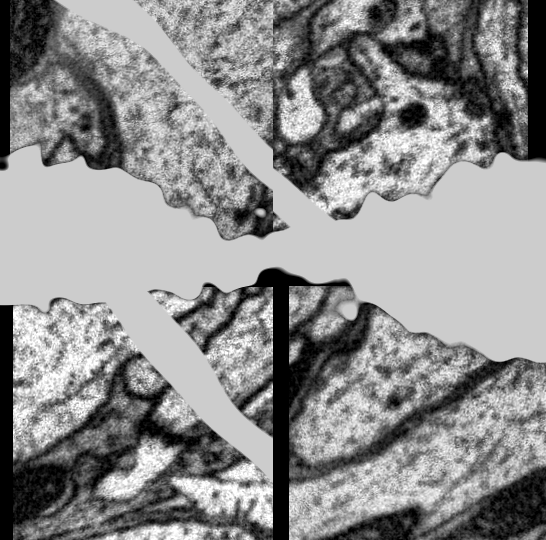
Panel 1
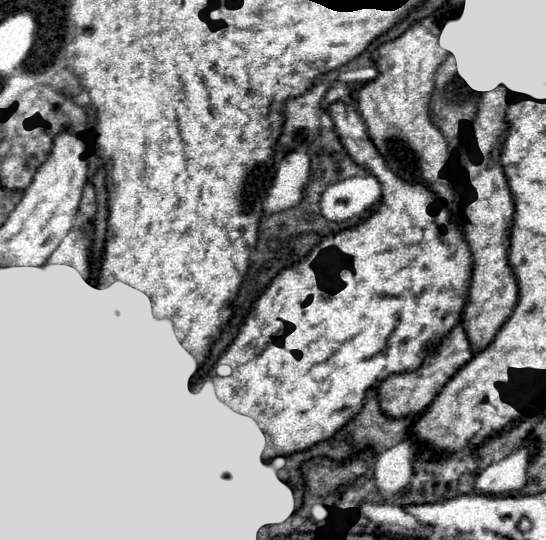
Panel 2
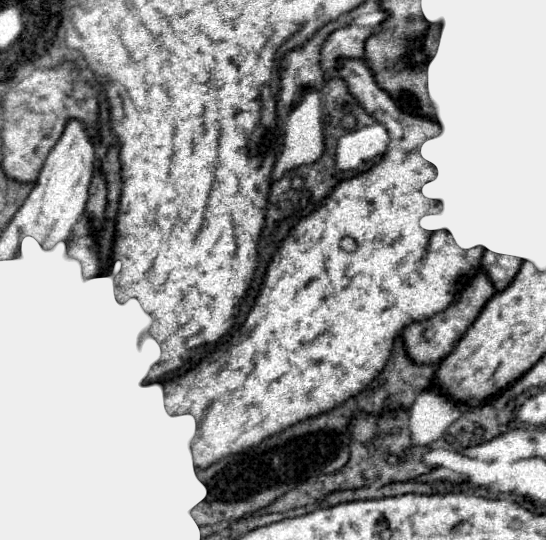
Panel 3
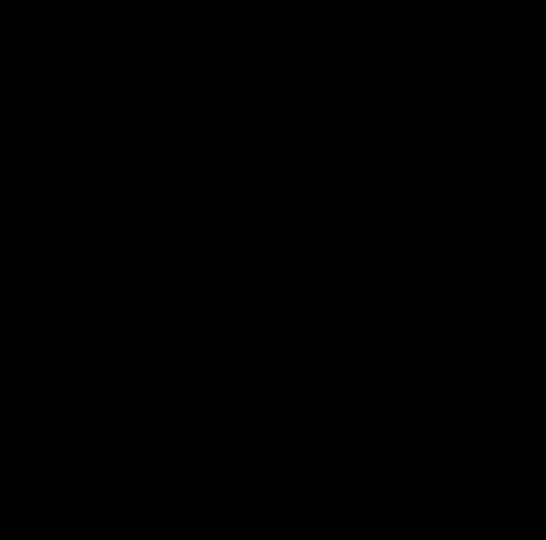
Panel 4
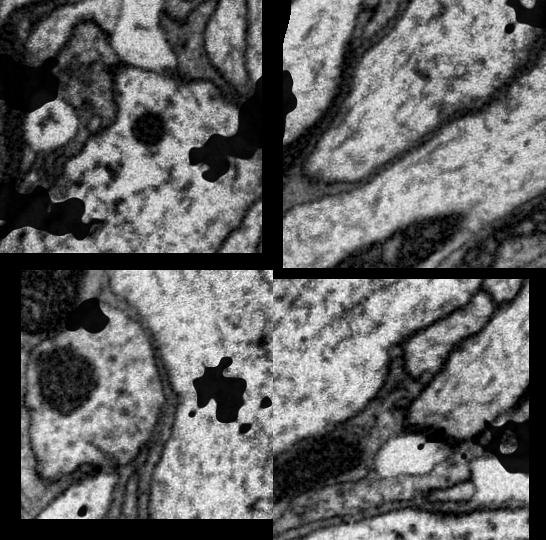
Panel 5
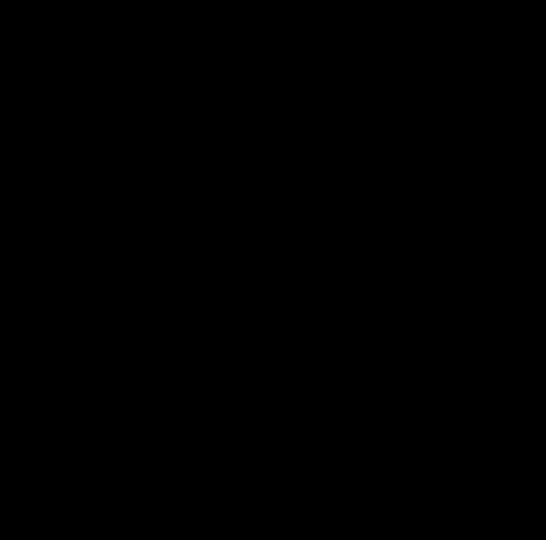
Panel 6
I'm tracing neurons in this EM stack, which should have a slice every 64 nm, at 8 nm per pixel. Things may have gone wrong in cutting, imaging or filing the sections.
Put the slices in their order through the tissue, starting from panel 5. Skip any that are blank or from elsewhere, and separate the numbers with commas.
5, 1, 3, 2

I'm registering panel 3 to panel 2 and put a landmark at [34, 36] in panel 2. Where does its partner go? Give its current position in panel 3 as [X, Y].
[30, 18]

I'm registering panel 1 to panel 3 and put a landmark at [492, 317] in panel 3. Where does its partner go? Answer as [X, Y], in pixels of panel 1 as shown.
[247, 316]

